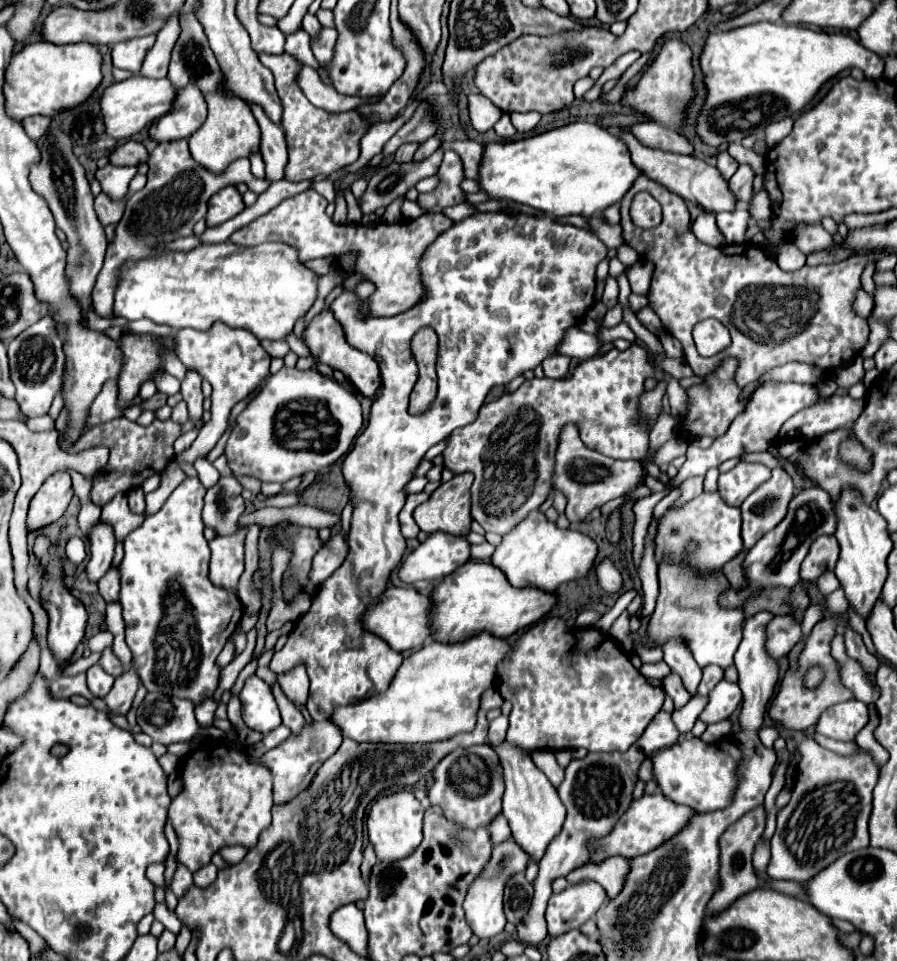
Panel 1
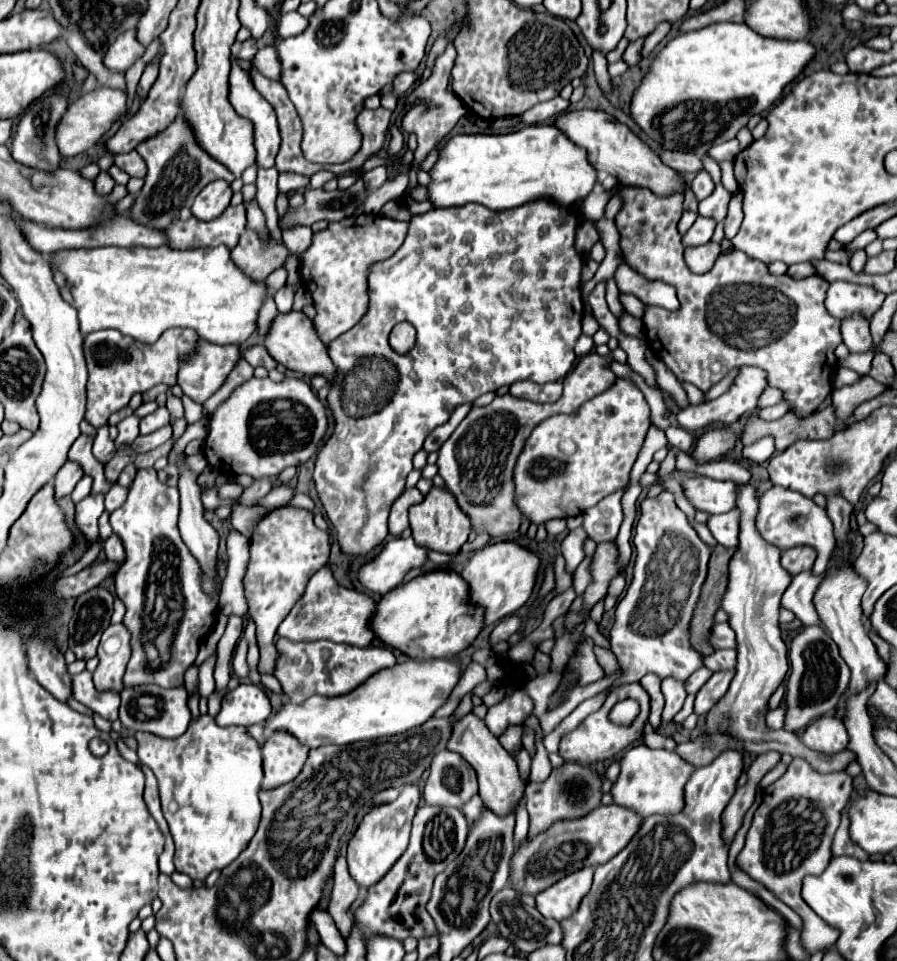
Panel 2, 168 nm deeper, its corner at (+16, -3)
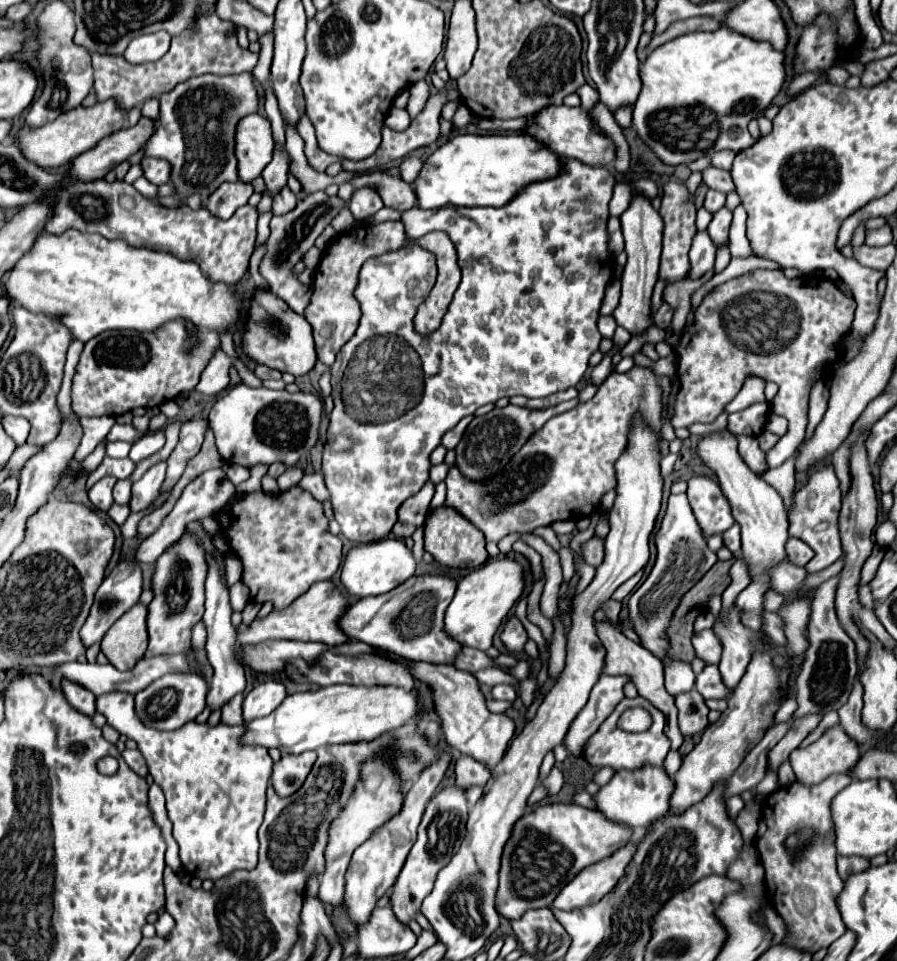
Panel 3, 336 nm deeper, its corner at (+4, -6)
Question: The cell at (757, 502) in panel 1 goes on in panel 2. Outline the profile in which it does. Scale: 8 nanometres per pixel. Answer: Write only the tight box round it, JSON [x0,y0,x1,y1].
[708,508,740,548]

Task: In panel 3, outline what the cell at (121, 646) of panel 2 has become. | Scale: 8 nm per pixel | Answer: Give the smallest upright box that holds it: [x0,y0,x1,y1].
[102,603,146,671]

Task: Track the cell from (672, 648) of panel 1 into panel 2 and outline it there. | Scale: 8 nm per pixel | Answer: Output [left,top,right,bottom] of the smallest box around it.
[662,680,686,722]

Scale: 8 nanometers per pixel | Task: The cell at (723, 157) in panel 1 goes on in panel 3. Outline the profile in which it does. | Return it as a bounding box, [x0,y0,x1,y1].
[704,189,726,213]

